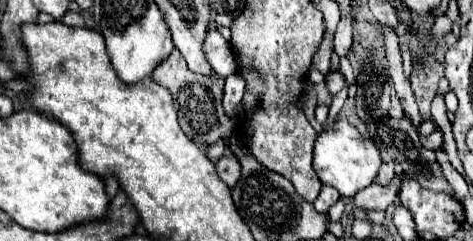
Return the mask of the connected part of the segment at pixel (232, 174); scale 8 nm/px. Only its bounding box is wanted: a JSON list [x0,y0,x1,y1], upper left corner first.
[217,157,241,187]

